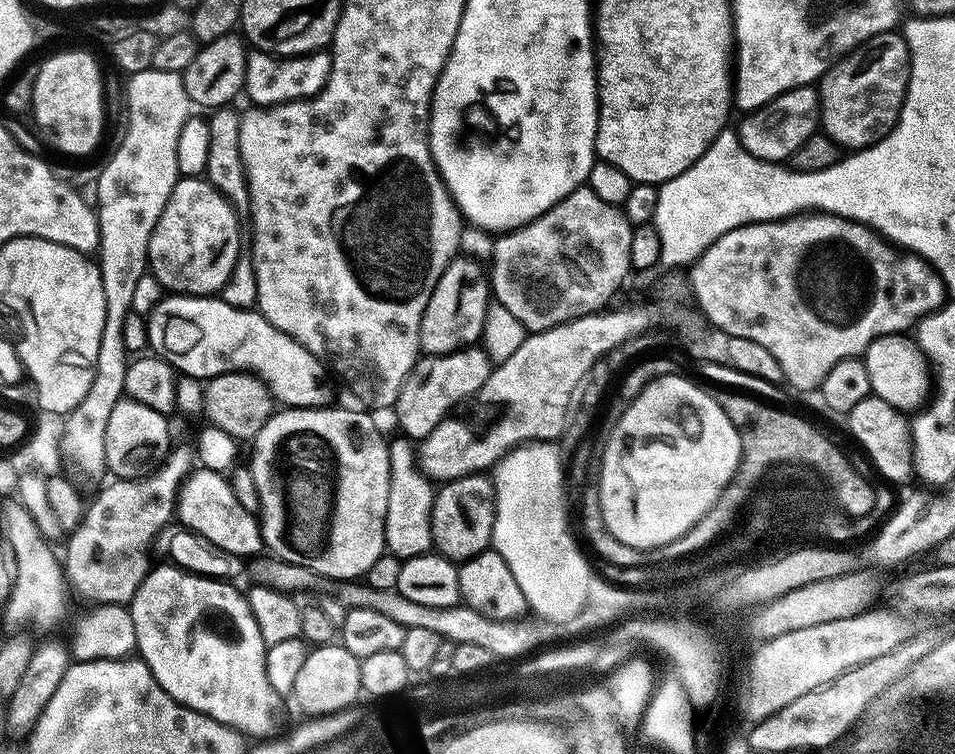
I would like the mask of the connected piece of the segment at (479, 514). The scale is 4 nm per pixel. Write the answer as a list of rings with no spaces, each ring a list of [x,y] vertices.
[[[477,474],[463,476],[439,485],[436,502],[432,507],[432,542],[435,551],[453,562],[463,562],[478,555],[479,552],[489,551],[492,542],[492,531],[496,518],[496,486],[487,475]]]

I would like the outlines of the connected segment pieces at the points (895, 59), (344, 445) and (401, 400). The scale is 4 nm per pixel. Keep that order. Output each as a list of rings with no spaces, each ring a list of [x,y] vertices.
[[[899,31],[883,32],[870,38],[859,48],[847,53],[835,66],[824,73],[818,84],[820,93],[819,127],[844,150],[859,150],[877,144],[898,122],[908,89],[910,50]]]
[[[290,408],[273,411],[272,415],[257,433],[252,448],[252,461],[250,467],[254,474],[254,486],[258,486],[260,498],[260,533],[264,539],[264,548],[272,551],[277,561],[286,564],[297,564],[309,568],[317,577],[329,576],[332,580],[352,580],[363,577],[378,562],[380,556],[385,555],[384,527],[386,526],[386,502],[390,502],[390,454],[388,453],[389,441],[384,440],[380,428],[371,420],[369,413],[364,410],[355,412],[352,408]]]
[[[483,347],[459,348],[445,356],[421,355],[412,373],[404,379],[402,390],[394,405],[396,420],[405,437],[419,442],[434,430],[443,420],[449,419],[451,408],[456,408],[464,399],[475,397],[476,391],[484,385],[494,367]]]

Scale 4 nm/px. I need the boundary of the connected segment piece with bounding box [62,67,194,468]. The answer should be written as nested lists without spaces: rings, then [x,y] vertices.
[[[147,68],[141,72],[133,72],[127,77],[128,80],[128,129],[124,132],[124,137],[120,140],[120,145],[116,148],[116,153],[109,158],[108,161],[103,161],[101,176],[94,183],[96,190],[96,200],[94,199],[94,211],[96,219],[100,221],[100,246],[98,249],[98,267],[100,277],[102,278],[102,294],[106,294],[106,326],[102,330],[102,346],[98,346],[98,366],[96,367],[96,377],[94,382],[90,382],[90,390],[86,390],[86,398],[82,398],[82,402],[78,402],[78,406],[74,406],[74,410],[69,412],[64,421],[64,437],[62,439],[62,448],[65,453],[72,452],[72,456],[84,468],[101,467],[104,464],[104,439],[106,438],[106,418],[110,418],[110,410],[114,410],[116,403],[124,396],[124,383],[126,382],[126,370],[130,363],[130,353],[126,350],[126,346],[122,346],[122,322],[126,322],[128,313],[133,311],[136,300],[136,283],[143,276],[146,276],[148,268],[148,247],[150,246],[150,234],[154,230],[154,226],[158,222],[158,218],[162,218],[162,210],[166,206],[166,202],[170,198],[170,194],[174,190],[176,181],[180,176],[178,170],[178,134],[182,134],[182,126],[186,126],[189,116],[193,115],[194,105],[192,99],[186,94],[184,89],[184,78],[178,72],[163,72],[162,70],[154,70]]]

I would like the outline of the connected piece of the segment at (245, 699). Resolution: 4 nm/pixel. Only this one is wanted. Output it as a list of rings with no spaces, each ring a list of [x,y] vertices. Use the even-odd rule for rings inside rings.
[[[169,566],[170,568],[153,567],[148,573],[130,601],[130,611],[132,621],[134,622],[134,634],[136,635],[136,646],[138,649],[139,659],[148,665],[148,669],[154,674],[154,678],[162,686],[162,690],[166,690],[166,694],[170,694],[170,698],[174,698],[179,704],[186,705],[187,708],[193,708],[196,712],[201,712],[203,716],[214,718],[218,722],[222,722],[226,726],[236,729],[237,732],[245,737],[258,736],[256,738],[268,738],[273,735],[272,732],[280,724],[280,715],[284,712],[285,701],[270,686],[270,680],[266,678],[266,658],[264,657],[266,645],[262,638],[262,630],[258,630],[258,622],[254,622],[254,614],[248,605],[247,595],[243,591],[239,592],[236,588],[231,588],[231,583],[225,582],[223,579],[212,579],[206,576],[198,576],[192,572],[185,571],[177,566]]]

